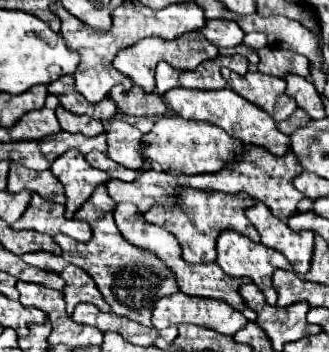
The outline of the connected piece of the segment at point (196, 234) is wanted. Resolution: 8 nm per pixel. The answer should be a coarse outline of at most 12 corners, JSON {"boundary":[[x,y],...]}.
{"boundary":[[186,190],[184,204],[144,218],[176,236],[190,264],[216,260],[234,230],[260,242],[248,194]]}

